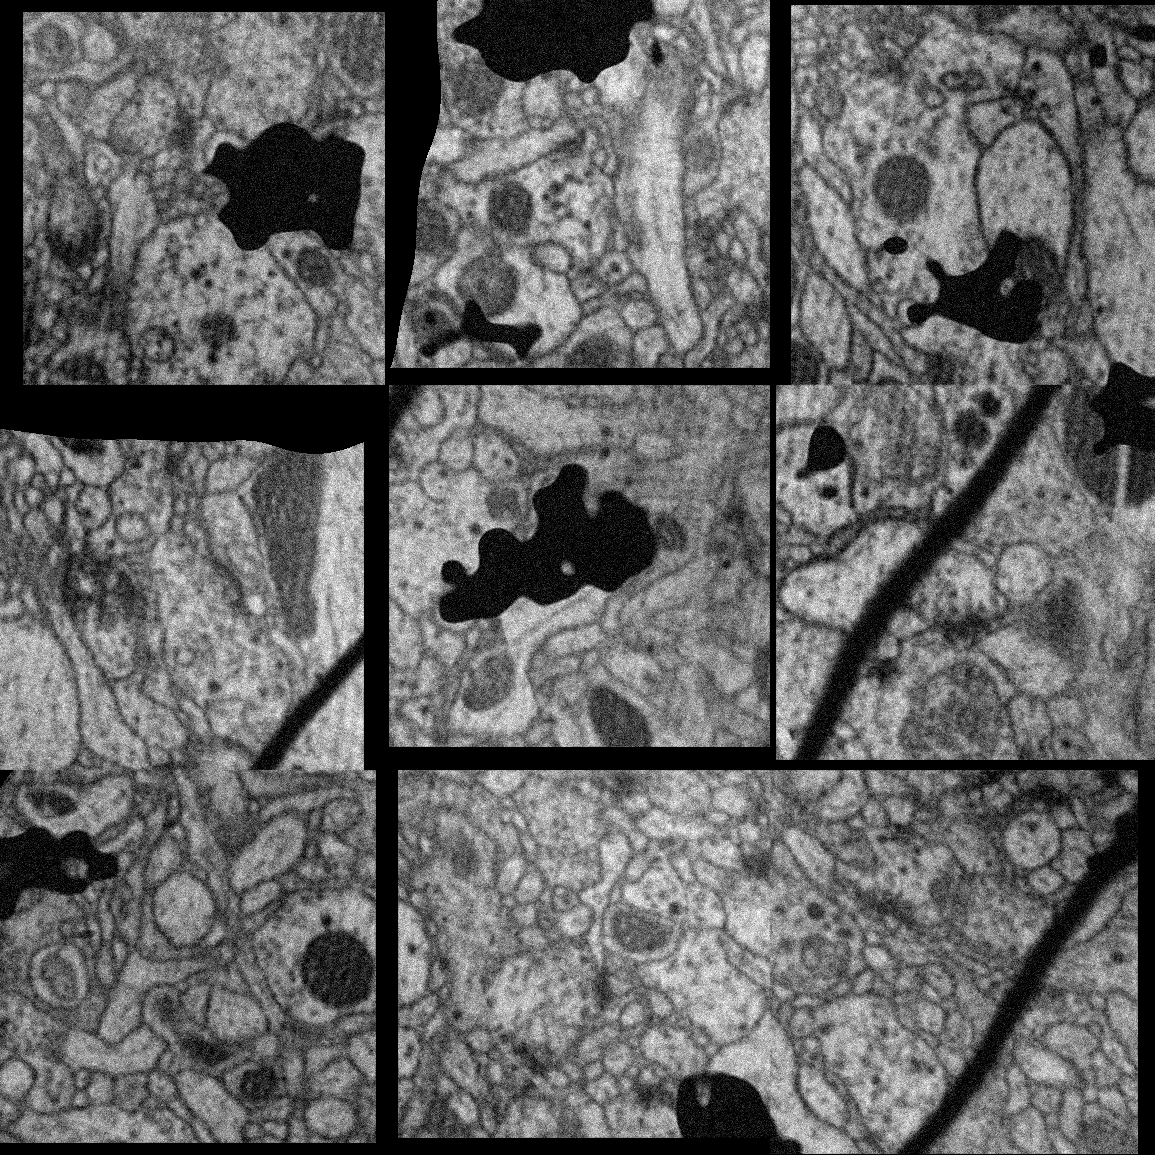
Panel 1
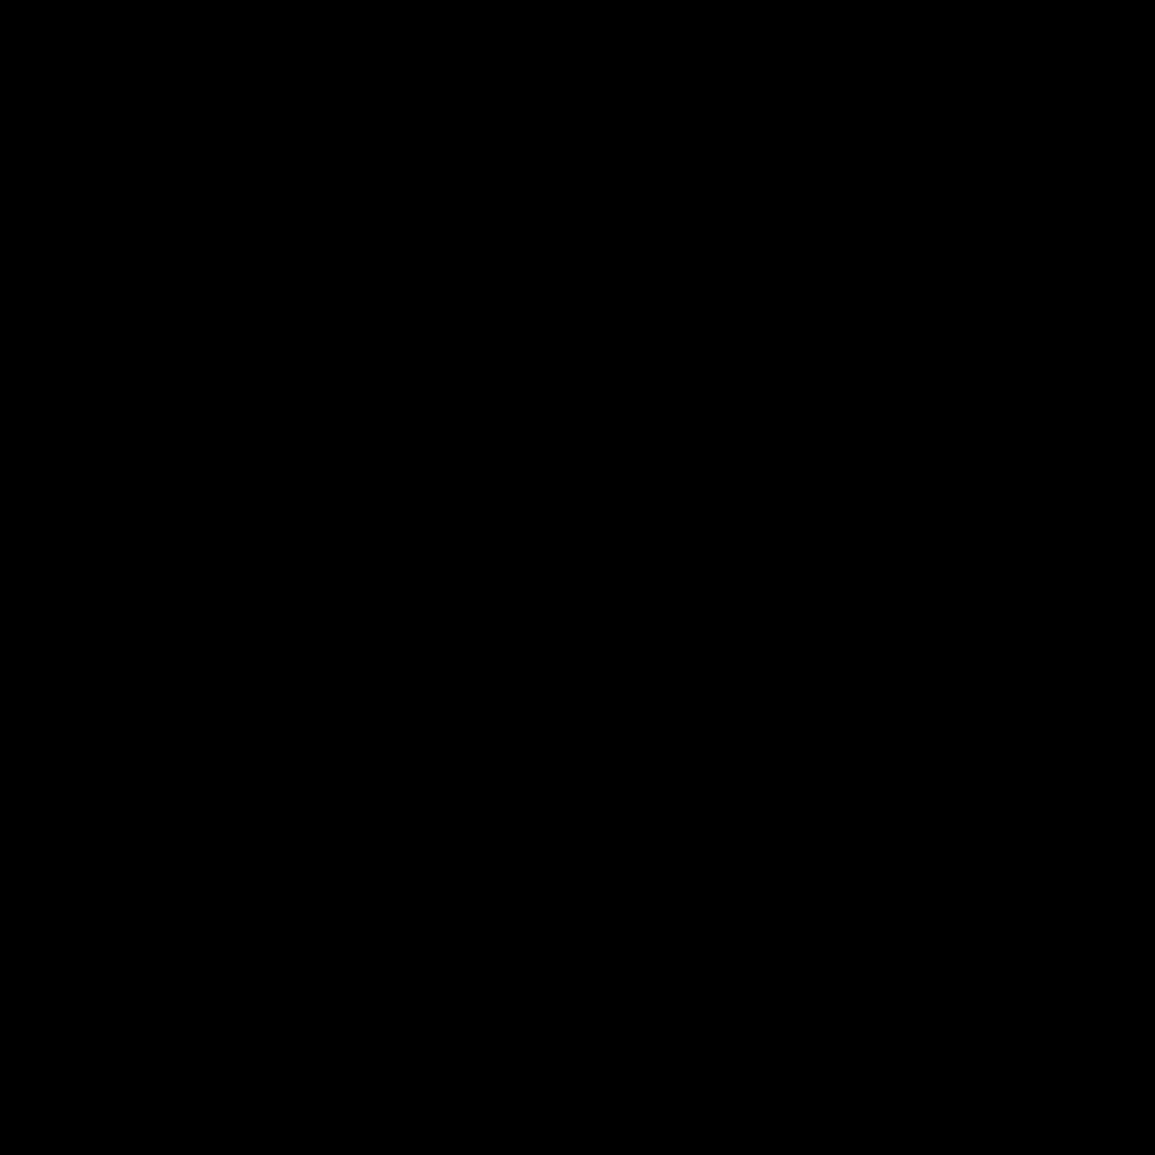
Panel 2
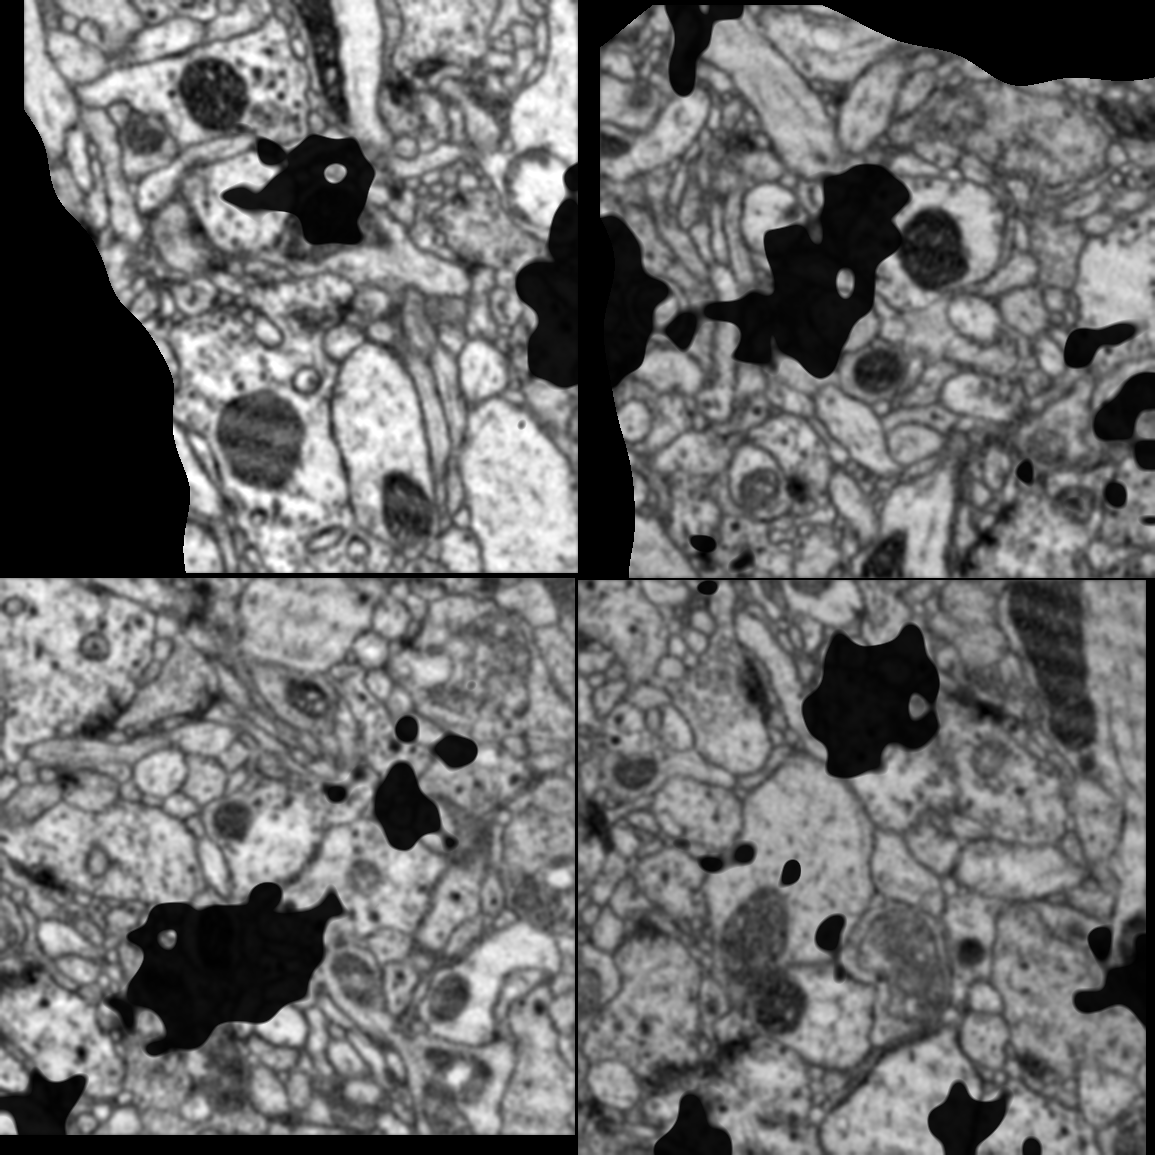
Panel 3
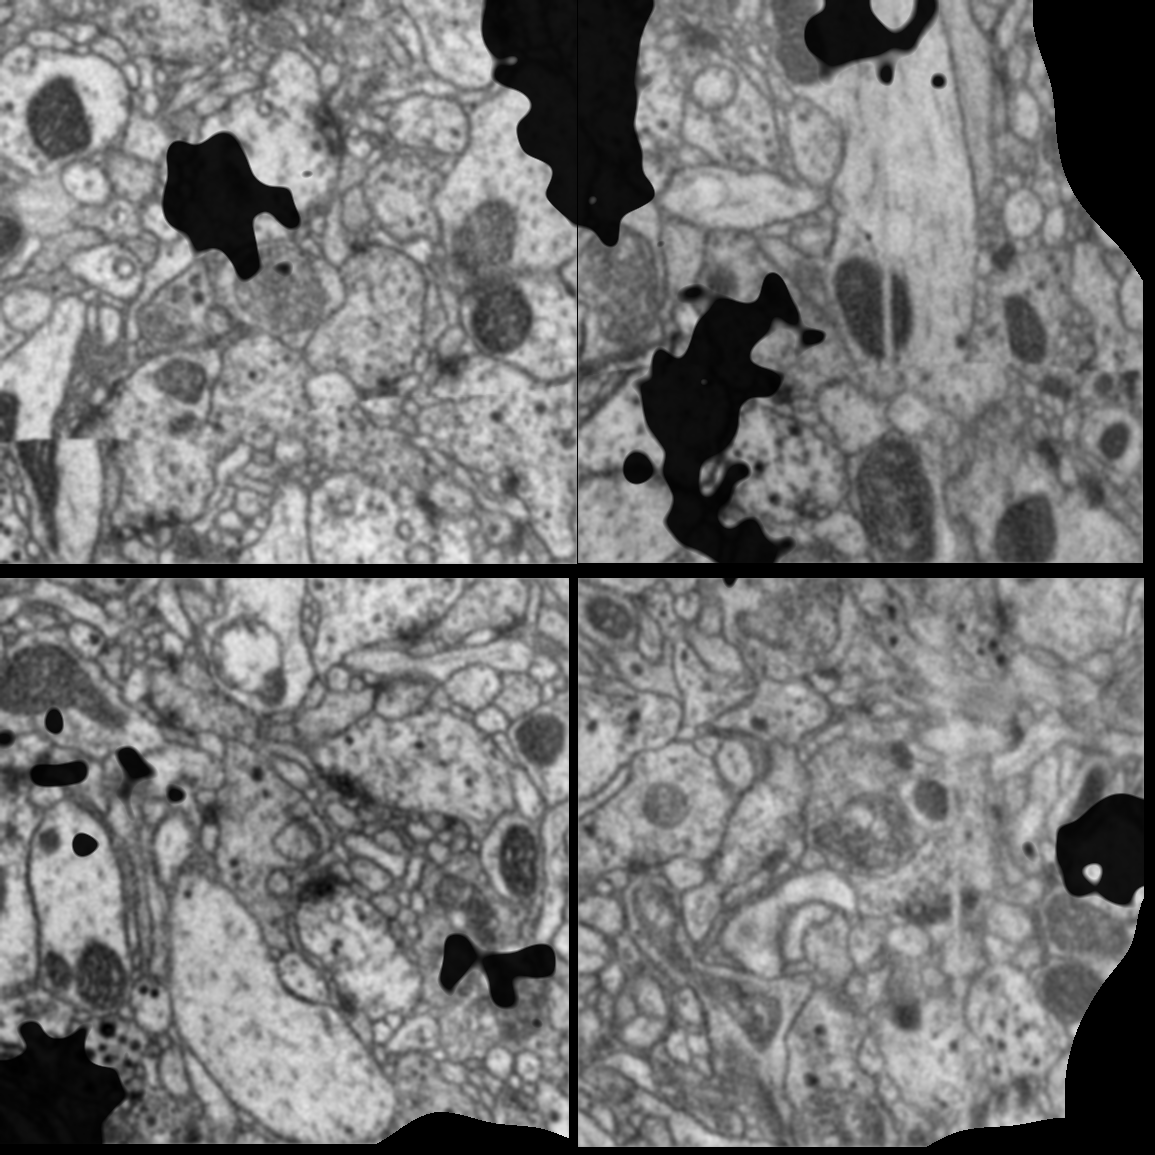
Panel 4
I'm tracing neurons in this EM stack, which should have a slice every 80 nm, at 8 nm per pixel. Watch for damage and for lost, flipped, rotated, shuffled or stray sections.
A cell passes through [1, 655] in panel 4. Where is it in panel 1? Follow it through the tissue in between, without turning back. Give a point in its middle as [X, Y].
[520, 310]

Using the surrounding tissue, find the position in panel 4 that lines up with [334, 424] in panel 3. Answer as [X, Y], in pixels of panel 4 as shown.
[29, 879]

